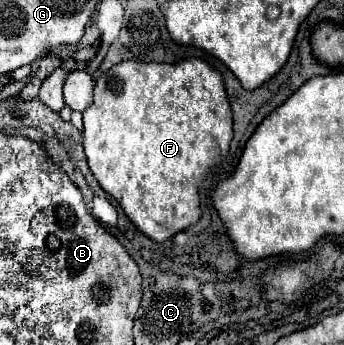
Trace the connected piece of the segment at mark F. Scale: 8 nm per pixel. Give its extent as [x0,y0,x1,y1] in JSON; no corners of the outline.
[83,58,231,242]

